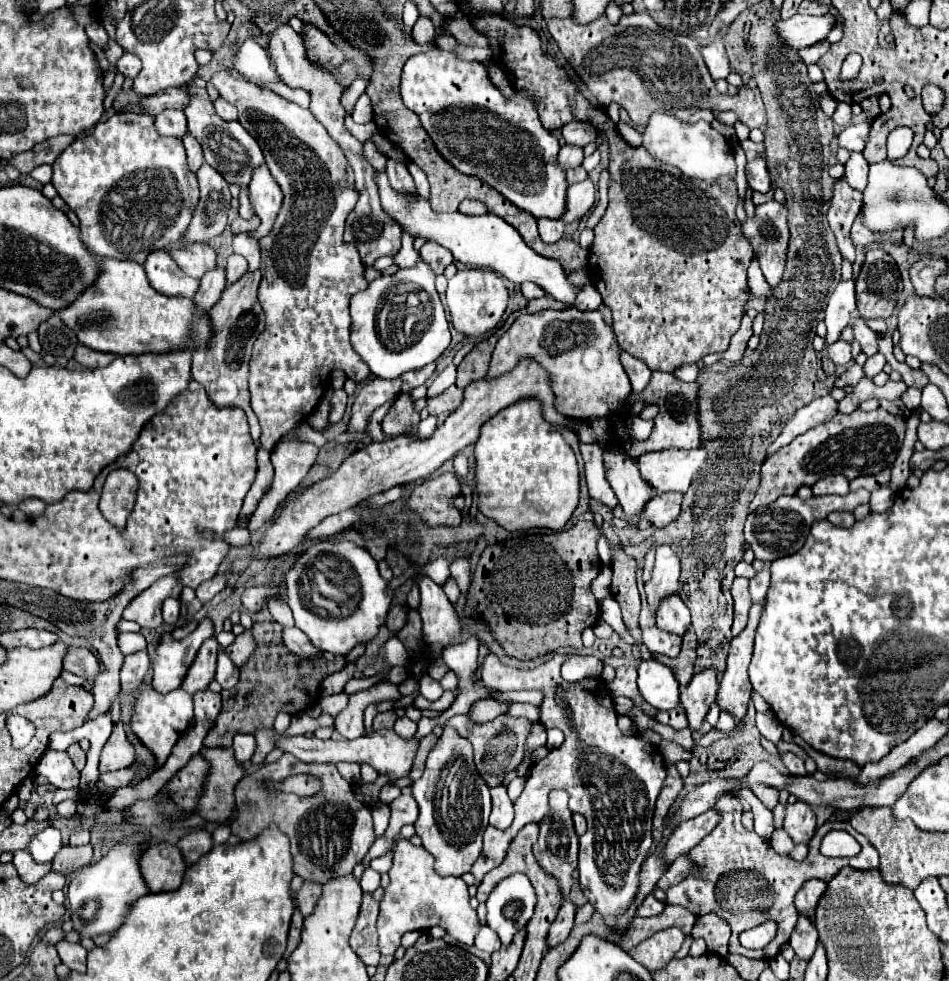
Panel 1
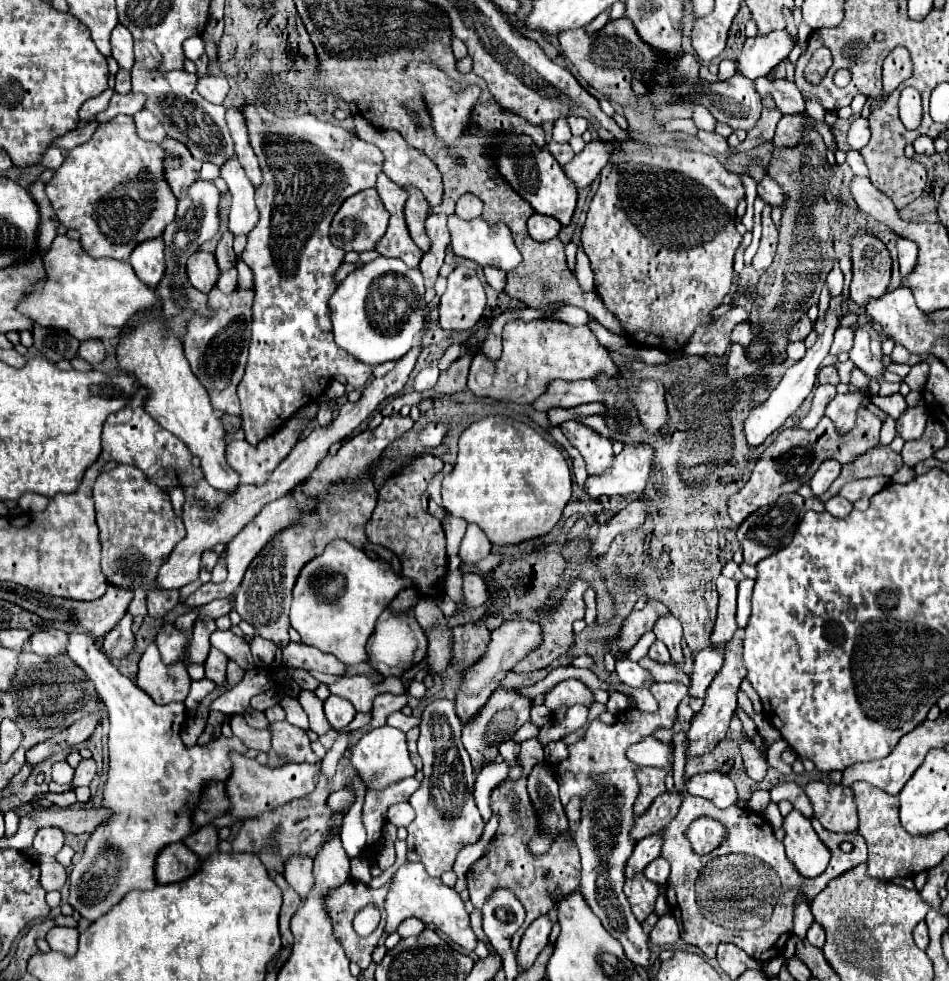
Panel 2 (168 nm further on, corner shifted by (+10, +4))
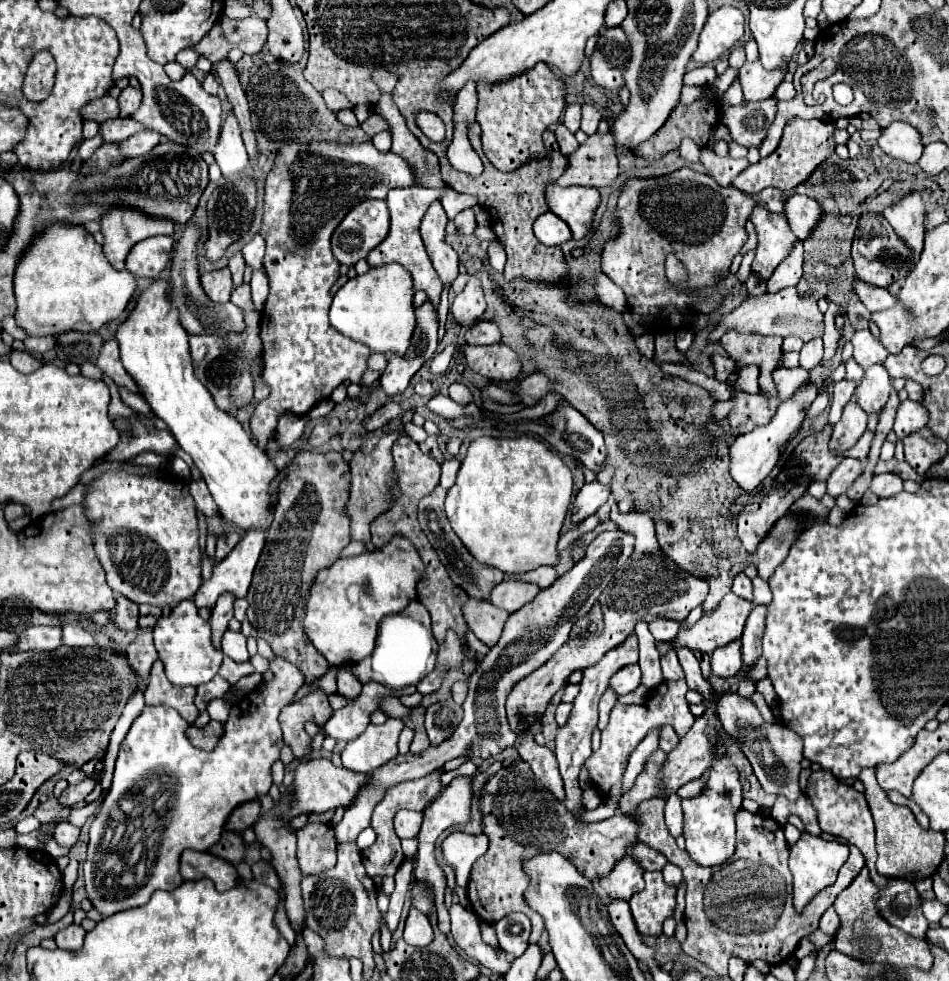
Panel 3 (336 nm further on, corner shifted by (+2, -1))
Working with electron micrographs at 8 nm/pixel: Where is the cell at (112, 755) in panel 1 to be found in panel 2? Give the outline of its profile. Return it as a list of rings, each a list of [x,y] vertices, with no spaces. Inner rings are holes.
[[[90,758],[90,760],[82,760],[74,772],[74,778],[72,778],[72,788],[78,788],[78,786],[90,786],[92,778],[96,774],[96,762]]]

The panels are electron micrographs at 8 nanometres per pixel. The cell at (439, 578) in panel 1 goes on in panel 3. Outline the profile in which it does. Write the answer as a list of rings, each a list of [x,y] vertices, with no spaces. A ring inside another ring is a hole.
[[[541,566],[536,570],[513,574],[513,576],[529,583],[535,583],[540,588],[547,588],[553,584],[558,574],[553,567]]]

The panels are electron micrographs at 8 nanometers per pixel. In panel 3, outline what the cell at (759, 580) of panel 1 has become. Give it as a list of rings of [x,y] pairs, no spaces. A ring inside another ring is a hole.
[[[754,605],[748,615],[748,621],[744,625],[744,633],[742,633],[742,655],[744,655],[746,665],[752,663],[752,659],[760,657],[764,619],[766,619],[766,607]]]

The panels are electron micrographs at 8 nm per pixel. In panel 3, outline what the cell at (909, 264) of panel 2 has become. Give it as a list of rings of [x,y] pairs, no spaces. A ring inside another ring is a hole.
[[[910,193],[900,203],[888,207],[884,211],[884,219],[894,227],[896,235],[908,245],[912,251],[912,261],[916,261],[922,253],[924,241],[924,203],[918,193]]]

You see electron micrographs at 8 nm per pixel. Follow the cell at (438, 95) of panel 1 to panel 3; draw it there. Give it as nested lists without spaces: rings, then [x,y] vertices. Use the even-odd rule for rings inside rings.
[[[548,183],[546,203],[554,215],[568,223],[572,237],[582,239],[590,229],[594,211],[600,203],[600,193],[594,187],[560,187],[558,183]]]

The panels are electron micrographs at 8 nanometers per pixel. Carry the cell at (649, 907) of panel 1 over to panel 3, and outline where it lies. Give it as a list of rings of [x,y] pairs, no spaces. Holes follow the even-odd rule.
[[[660,871],[644,873],[646,887],[630,897],[630,909],[642,935],[660,935],[666,917],[672,917],[676,889],[666,885]]]

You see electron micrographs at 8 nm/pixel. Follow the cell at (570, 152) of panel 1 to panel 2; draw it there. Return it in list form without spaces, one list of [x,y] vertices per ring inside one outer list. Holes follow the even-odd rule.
[[[558,118],[556,122],[554,122],[554,132],[552,132],[552,138],[556,140],[556,142],[568,142],[570,140],[570,130],[568,130],[568,122],[566,122],[566,118]]]

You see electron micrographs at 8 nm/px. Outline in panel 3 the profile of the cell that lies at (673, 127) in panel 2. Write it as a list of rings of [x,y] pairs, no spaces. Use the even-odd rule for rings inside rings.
[[[684,137],[682,143],[680,143],[680,155],[686,161],[690,161],[690,163],[698,163],[698,159],[700,159],[700,145],[696,147],[696,143],[692,139]]]

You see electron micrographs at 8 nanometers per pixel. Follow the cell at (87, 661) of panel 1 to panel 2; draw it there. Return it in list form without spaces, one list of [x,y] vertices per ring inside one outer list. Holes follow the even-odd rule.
[[[42,630],[42,632],[34,632],[28,642],[30,642],[32,652],[36,652],[36,654],[56,656],[56,654],[66,652],[68,634],[64,630]]]

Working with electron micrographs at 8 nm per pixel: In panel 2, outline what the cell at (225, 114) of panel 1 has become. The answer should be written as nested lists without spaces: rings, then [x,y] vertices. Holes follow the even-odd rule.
[[[200,76],[196,82],[196,90],[212,104],[222,104],[228,94],[228,80],[224,76]]]

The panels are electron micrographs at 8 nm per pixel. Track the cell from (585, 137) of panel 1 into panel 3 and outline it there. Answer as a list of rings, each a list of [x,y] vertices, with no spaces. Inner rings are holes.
[[[588,103],[582,105],[582,127],[580,127],[580,129],[582,129],[586,135],[594,135],[594,133],[596,133],[600,119],[602,119],[602,113],[600,113],[596,107],[592,107],[592,105],[588,105]]]

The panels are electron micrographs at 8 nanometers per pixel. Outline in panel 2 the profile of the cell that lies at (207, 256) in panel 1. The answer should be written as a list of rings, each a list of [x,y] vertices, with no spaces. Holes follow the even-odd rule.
[[[208,252],[192,254],[188,258],[186,272],[188,272],[188,278],[190,278],[192,286],[206,292],[206,294],[216,286],[216,278],[220,276],[220,270],[216,266],[216,258]]]

